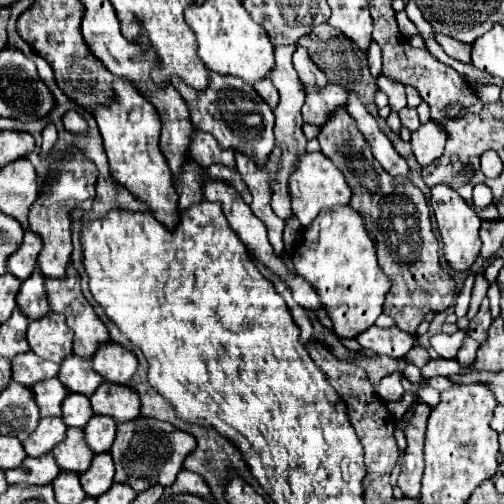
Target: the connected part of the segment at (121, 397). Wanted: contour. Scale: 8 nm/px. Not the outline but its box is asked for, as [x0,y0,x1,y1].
[90,383,140,423]

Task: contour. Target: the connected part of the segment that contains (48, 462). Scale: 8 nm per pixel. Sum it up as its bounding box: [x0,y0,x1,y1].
[6,453,58,485]

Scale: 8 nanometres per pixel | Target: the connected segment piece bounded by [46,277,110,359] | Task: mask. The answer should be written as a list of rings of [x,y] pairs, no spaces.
[[[66,277],[66,279],[46,279],[46,293],[48,293],[48,303],[50,309],[54,313],[62,313],[66,315],[66,325],[72,329],[74,333],[74,343],[72,343],[72,353],[84,359],[92,359],[96,349],[102,343],[108,343],[110,335],[106,325],[98,319],[94,307],[86,301],[86,297],[82,295],[80,289],[80,279],[78,277]]]

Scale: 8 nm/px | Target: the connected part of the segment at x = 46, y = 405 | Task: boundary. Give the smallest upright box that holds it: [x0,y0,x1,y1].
[32,377,68,417]

